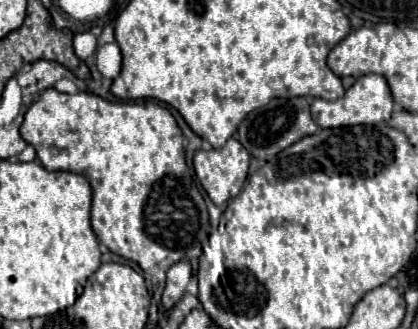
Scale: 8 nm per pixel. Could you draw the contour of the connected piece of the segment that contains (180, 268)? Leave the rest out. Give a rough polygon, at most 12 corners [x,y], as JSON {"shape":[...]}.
{"shape":[[182,259],[168,269],[164,309],[180,301],[192,267]]}

